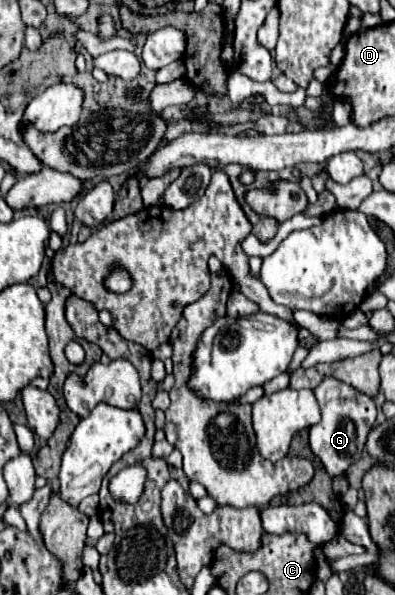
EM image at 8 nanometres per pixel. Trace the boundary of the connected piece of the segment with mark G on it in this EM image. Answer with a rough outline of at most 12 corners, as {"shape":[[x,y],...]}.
{"shape":[[335,377],[313,389],[309,443],[331,477],[361,457],[373,397]]}

